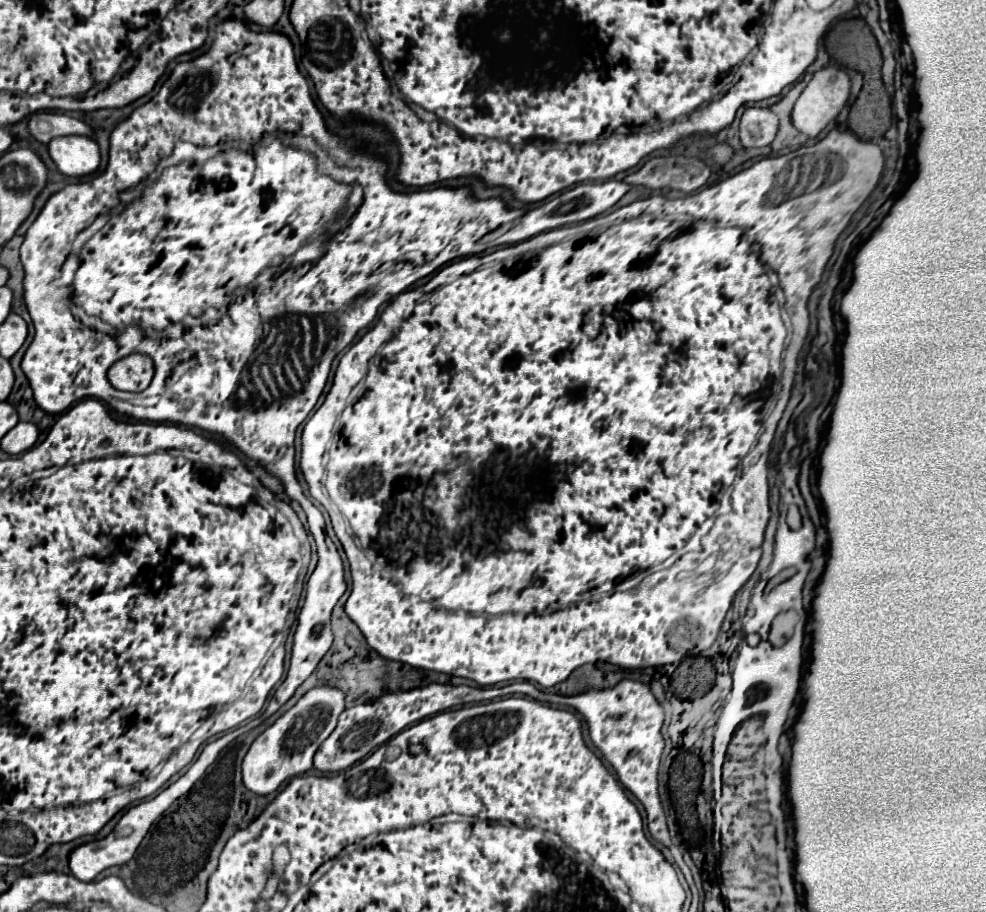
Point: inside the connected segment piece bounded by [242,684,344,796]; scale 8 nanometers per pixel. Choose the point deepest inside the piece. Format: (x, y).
(285, 750)

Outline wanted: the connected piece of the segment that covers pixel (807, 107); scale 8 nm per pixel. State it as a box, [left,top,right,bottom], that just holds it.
[792,66,850,138]

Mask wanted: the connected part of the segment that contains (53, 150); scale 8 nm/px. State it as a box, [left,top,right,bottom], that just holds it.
[48,136,100,176]

